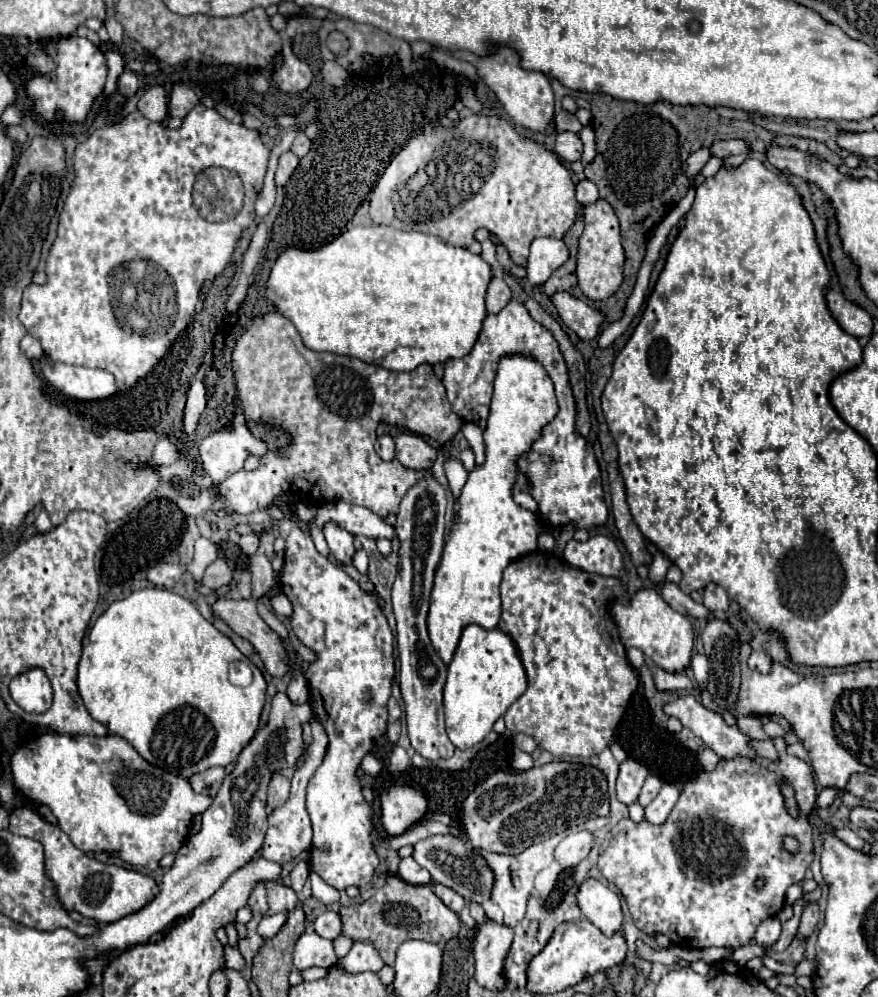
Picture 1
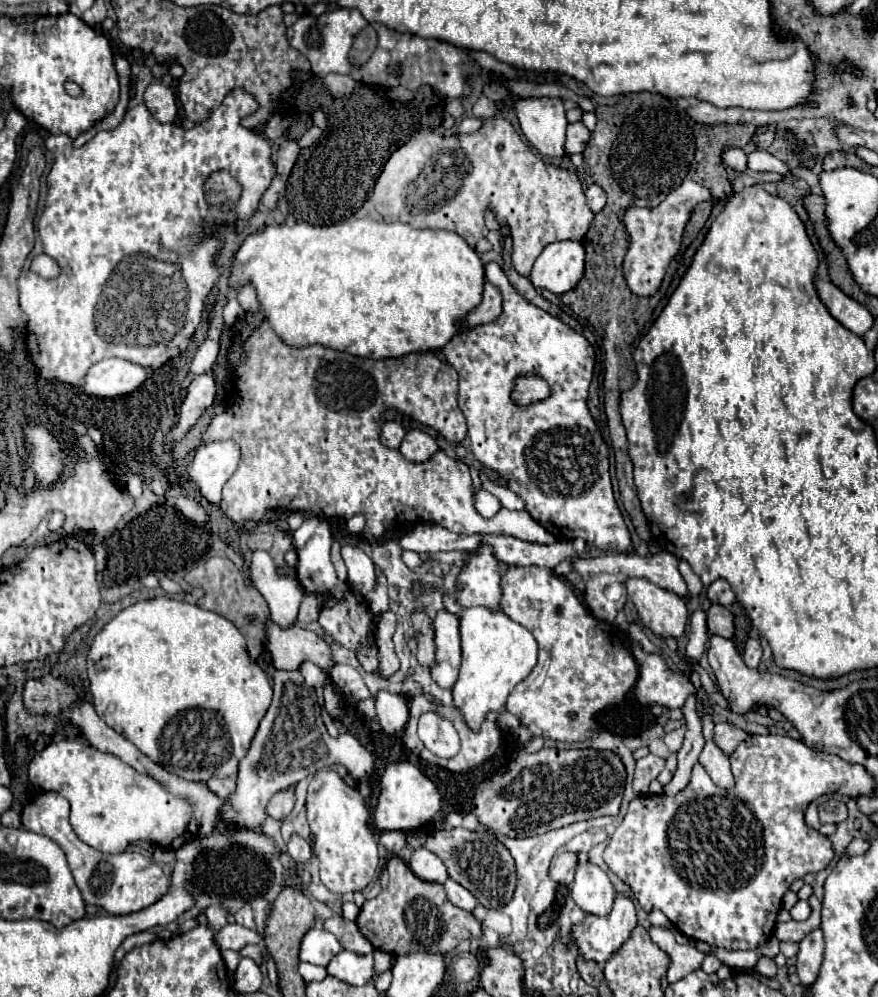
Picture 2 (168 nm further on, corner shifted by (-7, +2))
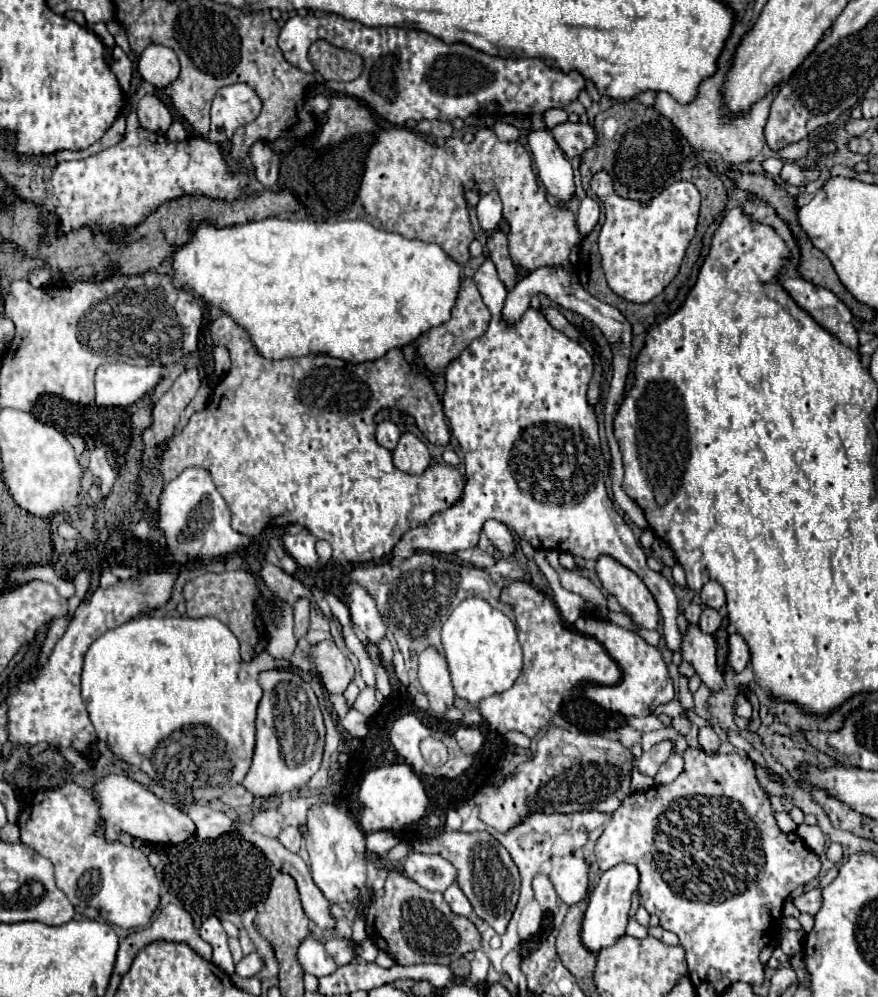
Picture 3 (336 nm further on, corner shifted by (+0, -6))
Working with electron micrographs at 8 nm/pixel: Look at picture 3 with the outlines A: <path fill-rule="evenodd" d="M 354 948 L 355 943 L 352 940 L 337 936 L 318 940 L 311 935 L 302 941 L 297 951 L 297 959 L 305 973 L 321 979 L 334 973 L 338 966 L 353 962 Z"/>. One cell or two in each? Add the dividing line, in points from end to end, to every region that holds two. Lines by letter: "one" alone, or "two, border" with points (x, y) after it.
A: two, border (324, 939), (322, 942), (323, 949), (339, 965)

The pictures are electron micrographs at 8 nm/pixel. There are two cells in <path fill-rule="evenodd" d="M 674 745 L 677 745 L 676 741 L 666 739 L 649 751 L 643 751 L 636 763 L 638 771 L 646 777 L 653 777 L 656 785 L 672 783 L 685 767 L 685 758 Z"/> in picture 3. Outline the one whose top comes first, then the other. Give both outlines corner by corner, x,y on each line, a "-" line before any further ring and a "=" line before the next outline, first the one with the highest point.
666,739
656,743
649,751
643,751
636,763
638,771
646,777
655,777
660,765
672,755
672,752
677,751
674,745
677,745
676,741
=
680,751
672,752
672,755
660,765
658,773
653,777
656,785
670,784
682,774
685,767
685,758

